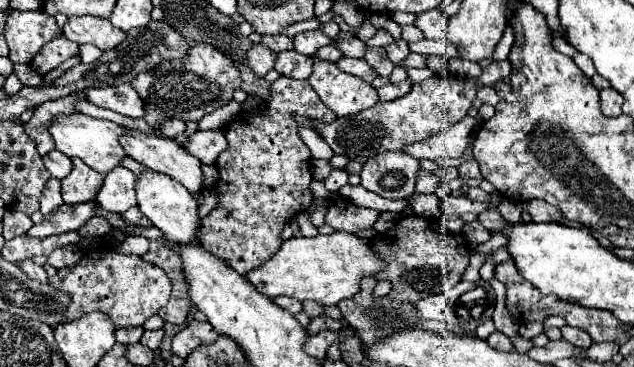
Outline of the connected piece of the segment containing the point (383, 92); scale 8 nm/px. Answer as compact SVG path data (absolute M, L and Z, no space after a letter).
M406 79L406 81L402 81L400 85L386 85L386 87L380 87L378 89L378 95L380 95L380 101L394 101L394 99L398 99L398 97L402 97L402 95L406 95L408 91L410 91L410 87L412 87L412 83Z

